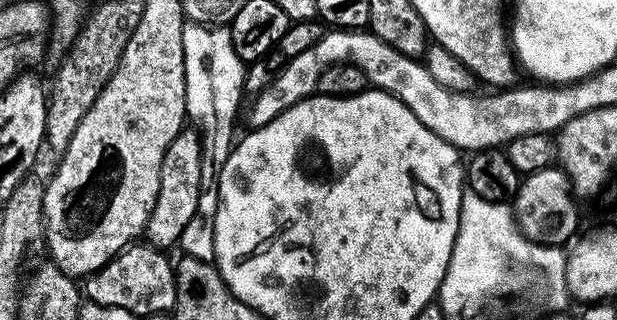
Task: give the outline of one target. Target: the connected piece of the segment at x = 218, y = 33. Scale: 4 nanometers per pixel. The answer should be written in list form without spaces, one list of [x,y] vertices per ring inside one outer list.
[[[188,24],[184,27],[185,50],[185,108],[191,125],[195,127],[201,137],[202,152],[202,184],[204,189],[200,191],[199,216],[190,224],[186,224],[186,232],[182,232],[179,240],[181,247],[185,246],[187,253],[194,258],[211,259],[214,254],[212,235],[214,226],[211,221],[203,222],[203,218],[215,219],[215,203],[220,201],[220,173],[226,164],[226,160],[232,155],[234,137],[232,138],[232,121],[236,118],[236,109],[240,106],[240,89],[244,86],[244,69],[246,63],[236,55],[235,46],[232,43],[231,33],[224,28],[213,28],[208,24]]]

